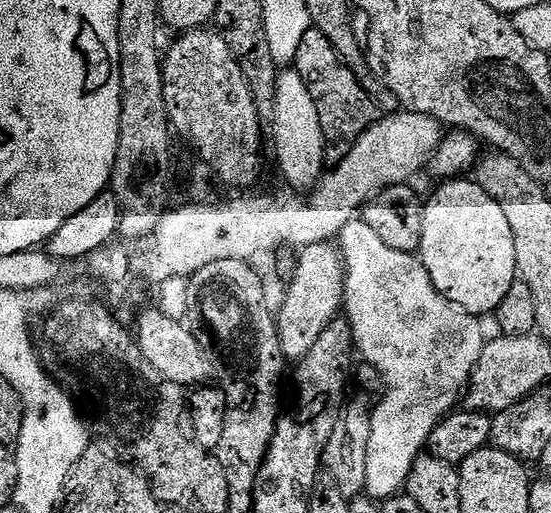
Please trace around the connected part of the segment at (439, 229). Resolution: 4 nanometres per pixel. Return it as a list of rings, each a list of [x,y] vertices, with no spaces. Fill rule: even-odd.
[[[448,180],[432,194],[432,199],[424,202],[422,220],[422,238],[418,257],[420,263],[430,272],[430,280],[446,300],[458,304],[466,312],[477,316],[491,315],[502,304],[510,284],[518,280],[516,261],[514,260],[514,236],[510,233],[510,224],[506,221],[506,212],[475,181]]]

